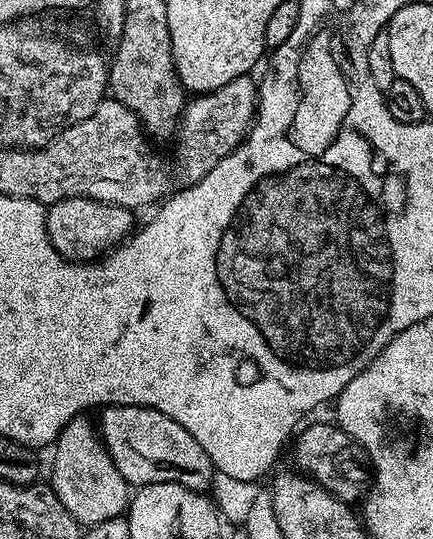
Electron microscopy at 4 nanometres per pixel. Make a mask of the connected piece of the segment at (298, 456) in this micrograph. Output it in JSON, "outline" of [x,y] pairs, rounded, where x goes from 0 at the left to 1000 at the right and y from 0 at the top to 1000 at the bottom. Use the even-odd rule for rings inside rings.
{"outline":[[[776,783],[760,785],[723,785],[716,792],[697,790],[684,801],[681,813],[674,816],[677,829],[677,859],[693,879],[714,885],[723,894],[737,898],[746,907],[755,907],[776,926],[790,926],[794,933],[815,937],[841,928],[843,913],[852,907],[857,894],[857,861],[852,844],[820,820],[790,792],[781,792]]]}

